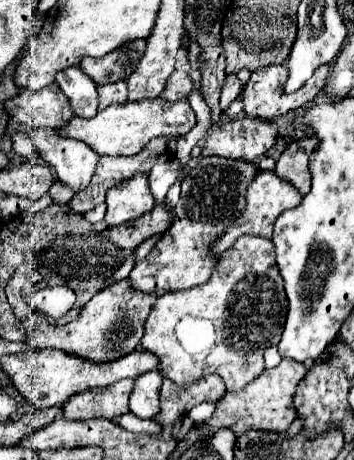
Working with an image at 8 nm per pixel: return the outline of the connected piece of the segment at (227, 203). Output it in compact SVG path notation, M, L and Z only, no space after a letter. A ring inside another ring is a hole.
M206 156L182 182L182 196L176 204L174 222L156 242L152 252L130 272L130 284L142 292L186 290L210 280L218 258L210 254L212 242L234 224L246 208L246 190L258 174L258 166L248 160Z

